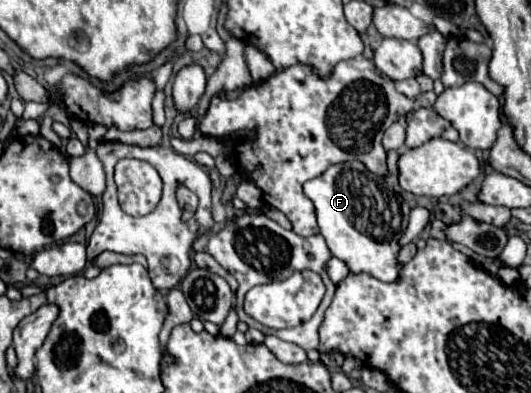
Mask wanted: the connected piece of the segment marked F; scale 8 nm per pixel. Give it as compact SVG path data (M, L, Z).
M351 160L351 162L335 164L325 174L305 182L303 192L315 204L321 234L327 240L327 246L329 246L333 256L341 258L349 266L351 272L369 272L383 282L393 282L397 278L397 272L399 272L399 262L397 262L399 238L403 236L403 232L409 224L409 210L411 208L403 200L403 196L395 188L389 186L389 178L369 172L363 166L363 162L359 162L359 160Z

